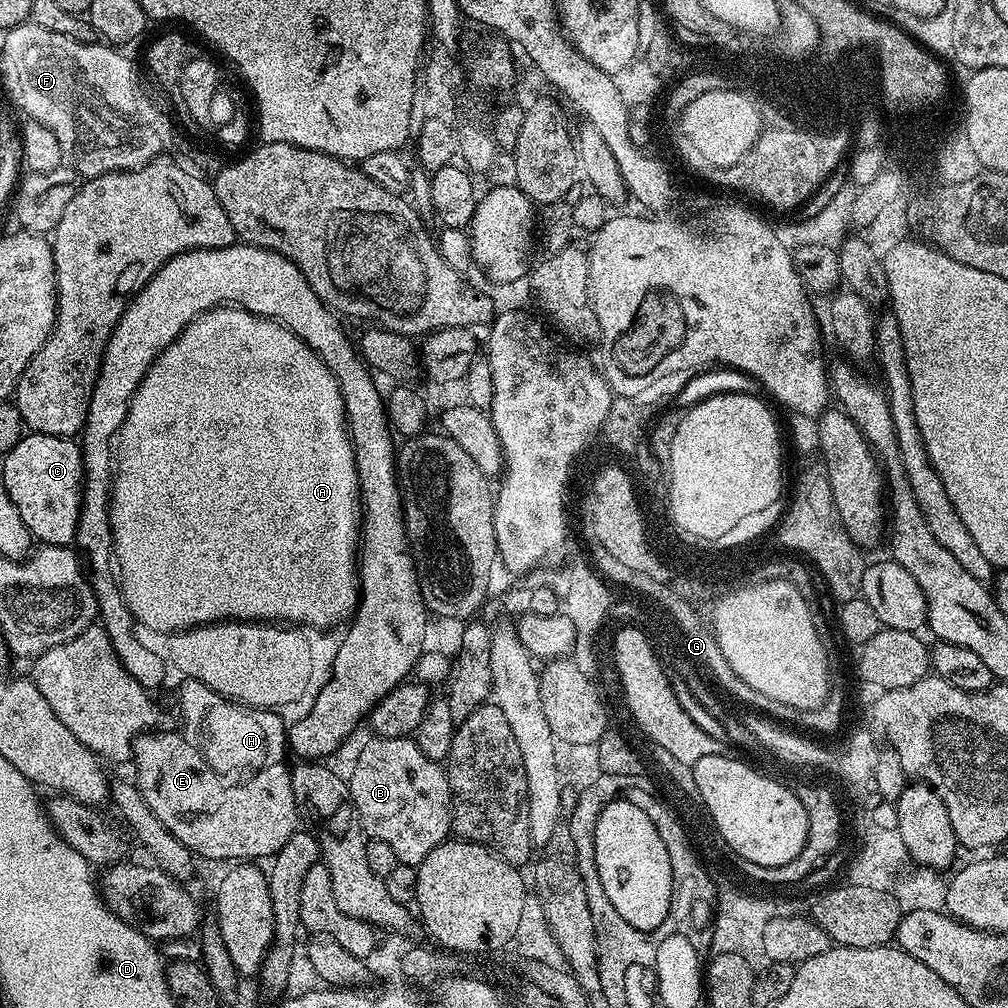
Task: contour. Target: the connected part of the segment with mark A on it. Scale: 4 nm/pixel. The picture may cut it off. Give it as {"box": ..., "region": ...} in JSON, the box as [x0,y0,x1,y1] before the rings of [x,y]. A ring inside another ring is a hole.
{"box":[108,306,362,634],"region":[[[221,306],[208,312],[201,312],[181,328],[178,338],[160,352],[160,356],[148,367],[148,373],[140,380],[136,392],[128,402],[126,418],[114,441],[114,471],[112,474],[112,495],[108,502],[108,517],[112,527],[112,551],[114,564],[118,569],[120,589],[124,601],[137,625],[149,628],[152,632],[169,634],[184,632],[200,625],[218,624],[220,621],[259,621],[279,622],[281,625],[308,625],[312,628],[329,630],[335,624],[343,625],[355,613],[358,607],[358,549],[362,544],[362,497],[360,494],[360,475],[356,469],[356,455],[352,445],[352,435],[348,433],[348,419],[344,413],[344,399],[332,373],[322,362],[322,358],[302,338],[298,338],[279,320],[259,316],[256,312],[239,306]]]}

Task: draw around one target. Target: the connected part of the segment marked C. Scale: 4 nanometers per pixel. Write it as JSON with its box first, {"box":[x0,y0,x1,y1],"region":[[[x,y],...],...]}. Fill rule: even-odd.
{"box":[2,432,84,546],"region":[[[32,432],[24,435],[3,460],[2,483],[6,486],[6,494],[10,494],[10,502],[18,506],[18,514],[22,514],[22,522],[26,522],[32,537],[44,546],[71,545],[76,538],[79,495],[84,486],[81,445],[72,438]]]}

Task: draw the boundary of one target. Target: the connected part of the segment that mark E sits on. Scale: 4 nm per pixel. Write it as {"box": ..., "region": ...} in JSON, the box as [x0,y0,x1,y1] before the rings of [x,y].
{"box":[134,730,298,862],"region":[[[149,730],[140,733],[134,741],[134,765],[136,764],[136,776],[134,775],[134,783],[139,788],[142,798],[146,802],[146,806],[150,806],[150,810],[154,810],[154,818],[158,818],[158,822],[162,822],[162,826],[166,826],[166,830],[170,830],[170,834],[174,834],[174,838],[178,838],[187,846],[189,851],[197,857],[205,856],[208,860],[228,860],[227,862],[256,862],[265,856],[271,858],[275,856],[278,850],[282,850],[288,839],[298,831],[298,813],[296,803],[294,802],[294,790],[292,789],[292,773],[283,763],[274,766],[266,766],[265,768],[253,771],[245,784],[240,784],[237,788],[223,788],[220,784],[211,784],[208,781],[210,777],[210,769],[204,758],[203,753],[189,740],[189,737],[176,732],[160,732],[161,730]]]}

